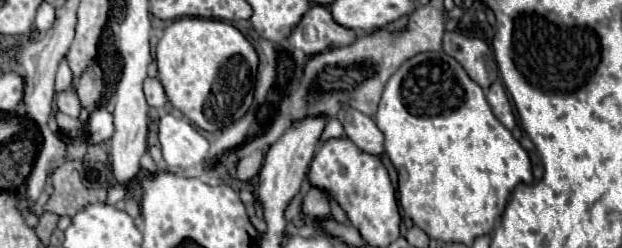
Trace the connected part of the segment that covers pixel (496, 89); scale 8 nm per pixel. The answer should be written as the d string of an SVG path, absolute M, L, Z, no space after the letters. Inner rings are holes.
M500 79L490 85L490 89L488 89L488 93L486 93L486 99L488 99L490 107L492 107L492 113L504 123L504 127L506 127L506 129L514 129L516 121L514 121L512 105L510 105L510 101L508 101L508 95L506 95L506 91L504 91Z

